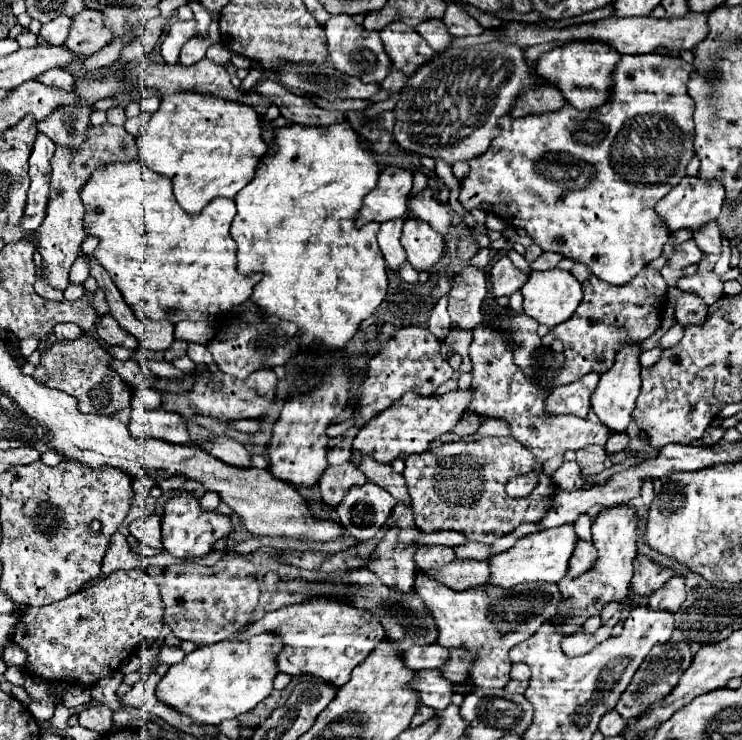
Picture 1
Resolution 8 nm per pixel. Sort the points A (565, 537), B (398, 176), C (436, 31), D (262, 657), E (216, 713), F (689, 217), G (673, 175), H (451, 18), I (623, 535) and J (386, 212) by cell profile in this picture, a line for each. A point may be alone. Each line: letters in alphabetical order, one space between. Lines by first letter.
A
B J
C
D E
F
G
H
I

